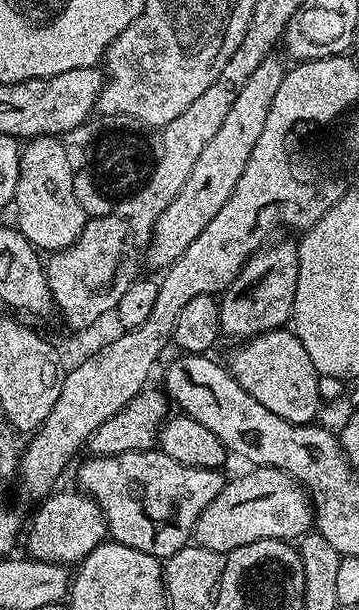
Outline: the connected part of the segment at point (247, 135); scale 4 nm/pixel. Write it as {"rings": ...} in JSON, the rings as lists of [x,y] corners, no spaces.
{"rings":[[[271,57],[260,61],[260,66],[253,71],[252,77],[240,89],[232,109],[224,116],[224,122],[220,130],[212,136],[212,141],[204,145],[200,152],[200,158],[196,165],[192,165],[192,173],[188,181],[184,181],[184,189],[176,193],[172,205],[164,209],[154,226],[154,232],[150,238],[150,247],[147,249],[144,259],[159,269],[171,267],[200,237],[200,233],[220,213],[220,208],[228,197],[232,197],[232,189],[236,189],[236,181],[240,181],[240,173],[244,173],[244,165],[248,165],[248,157],[252,157],[252,149],[256,149],[256,141],[260,138],[260,129],[264,129],[264,121],[268,118],[268,109],[272,109],[272,101],[276,97],[276,89],[280,89],[280,81],[284,81],[287,64],[282,64],[278,57]]]}

